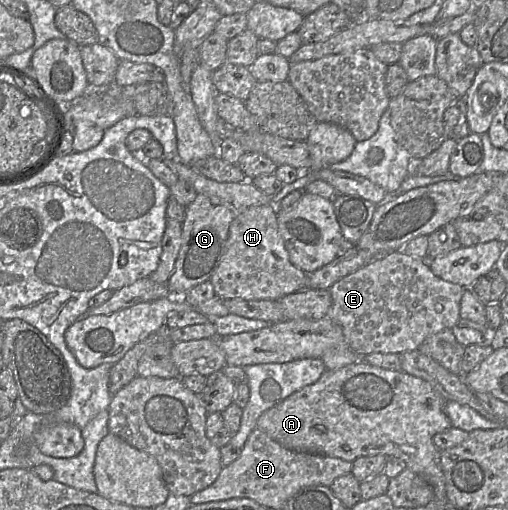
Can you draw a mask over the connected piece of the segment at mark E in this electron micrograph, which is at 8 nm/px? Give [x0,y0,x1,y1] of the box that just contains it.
[328,250,464,356]

